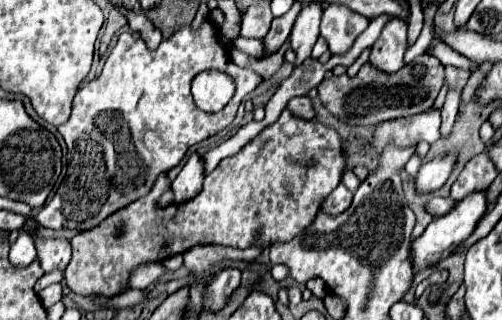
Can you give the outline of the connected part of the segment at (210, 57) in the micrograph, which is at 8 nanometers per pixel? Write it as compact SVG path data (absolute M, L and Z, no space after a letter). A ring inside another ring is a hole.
M209 21L199 29L191 31L191 27L183 27L173 33L169 39L161 41L155 51L149 51L143 39L121 33L117 45L113 47L111 55L107 57L103 71L93 81L85 83L73 99L73 111L67 123L59 125L59 133L67 143L67 177L63 185L57 189L55 197L43 205L37 213L37 223L49 229L77 229L87 231L99 225L109 213L141 199L147 195L155 183L155 177L163 171L173 169L187 149L211 135L223 131L235 119L239 103L247 93L251 93L259 83L261 77L255 75L251 69L237 67L229 57L225 47L219 41L219 31ZM203 69L225 69L225 73L235 81L237 89L233 99L217 113L207 113L197 109L191 97L191 79L201 73Z

